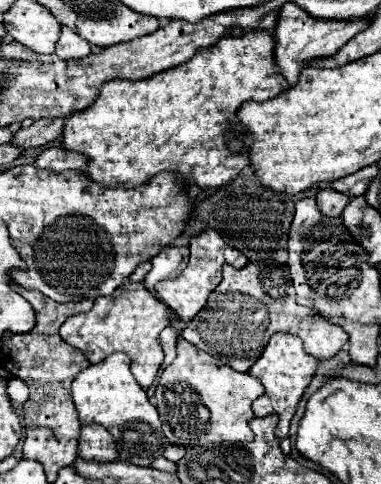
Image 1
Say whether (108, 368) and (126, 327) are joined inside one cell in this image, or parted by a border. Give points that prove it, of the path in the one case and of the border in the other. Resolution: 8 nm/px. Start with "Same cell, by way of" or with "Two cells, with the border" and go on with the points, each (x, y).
Two cells, with the border (90, 364), (96, 365), (109, 355), (118, 352), (127, 354), (130, 357), (130, 368), (137, 383), (146, 390)

